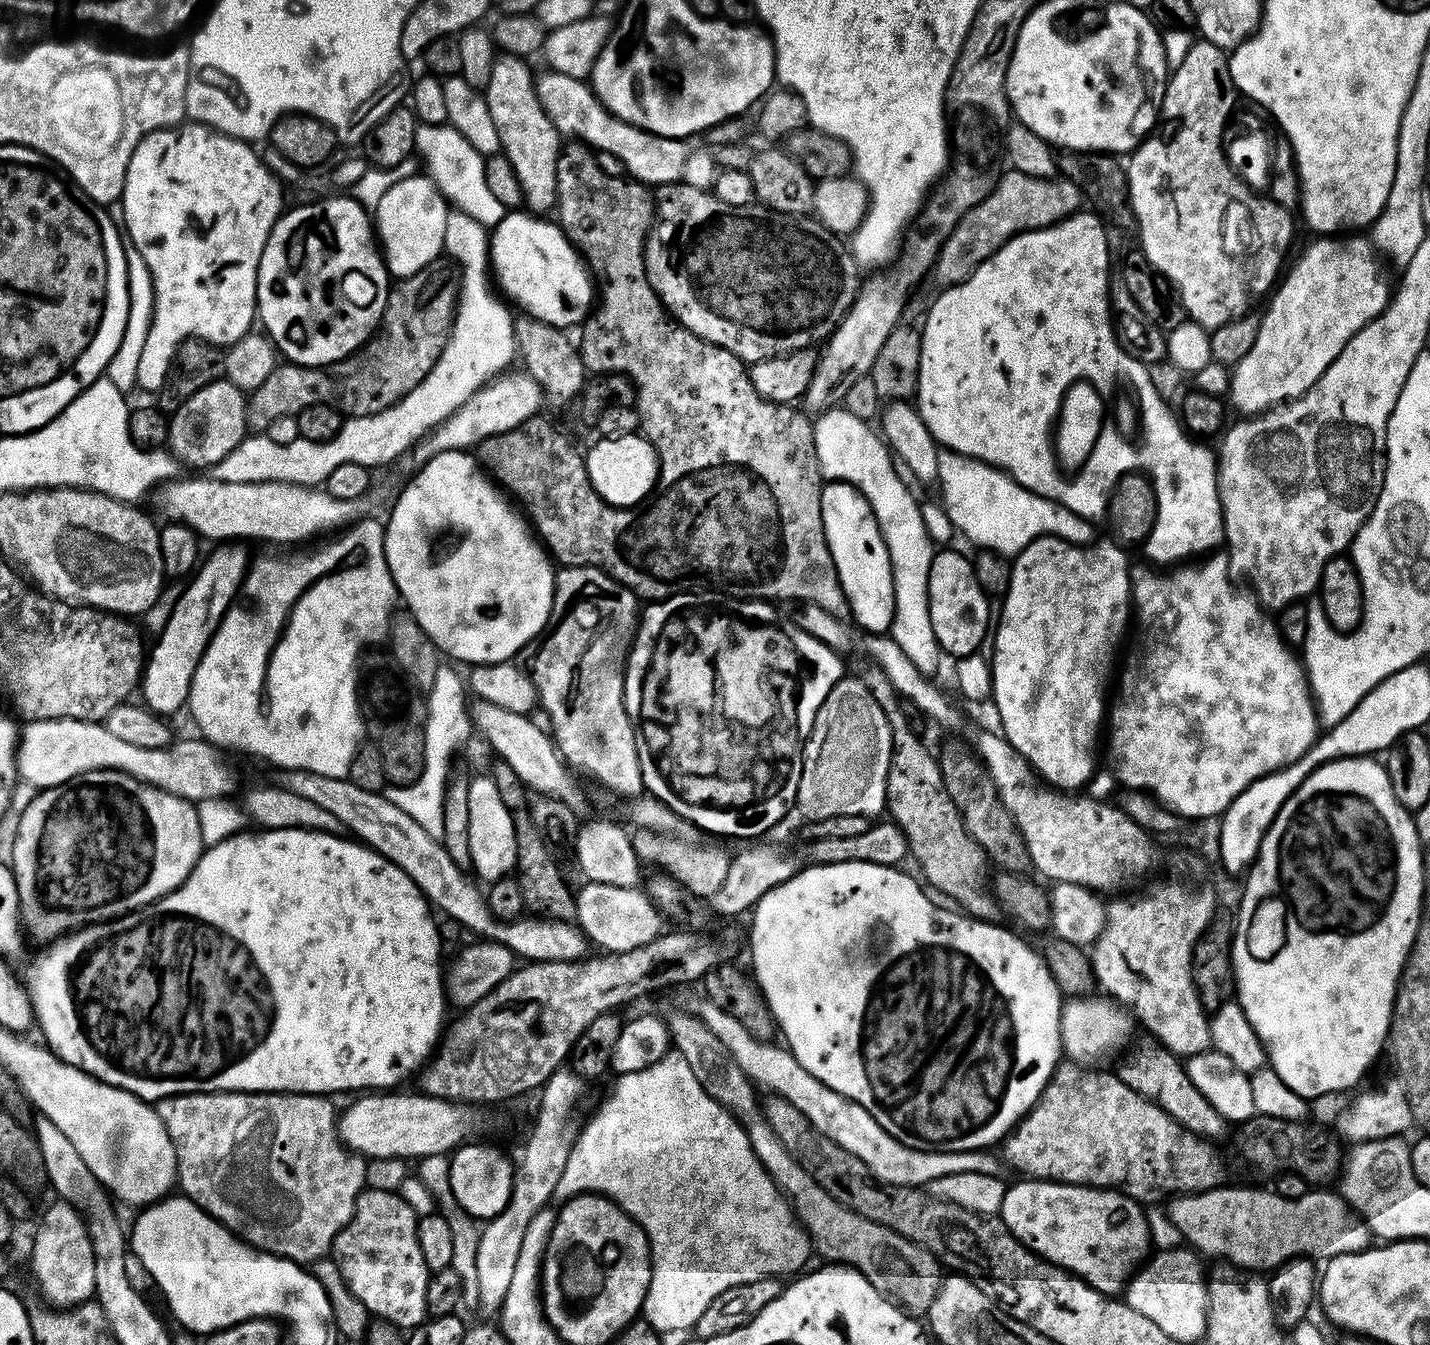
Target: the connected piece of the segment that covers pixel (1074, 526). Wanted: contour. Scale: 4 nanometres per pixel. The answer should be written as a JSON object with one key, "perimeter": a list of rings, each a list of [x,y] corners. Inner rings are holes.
{"perimeter":[[[940,450],[937,454],[938,487],[944,495],[948,520],[968,540],[981,549],[1015,557],[1031,540],[1040,536],[1057,536],[1069,544],[1087,545],[1093,539],[1087,519],[1071,512],[1055,500],[1047,500],[1022,487],[1007,472],[960,452]]]}

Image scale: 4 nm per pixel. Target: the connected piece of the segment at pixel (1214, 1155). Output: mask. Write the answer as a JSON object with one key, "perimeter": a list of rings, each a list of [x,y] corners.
{"perimeter":[[[1075,1062],[1057,1064],[1055,1074],[1049,1078],[1036,1105],[1004,1137],[1003,1163],[1017,1168],[1024,1178],[1115,1190],[1144,1206],[1155,1205],[1159,1196],[1172,1198],[1177,1194],[1208,1192],[1227,1181],[1224,1179],[1228,1176],[1228,1168],[1213,1141],[1204,1140],[1183,1128],[1158,1105],[1130,1090],[1115,1071],[1100,1070],[1096,1066],[1081,1066]]]}

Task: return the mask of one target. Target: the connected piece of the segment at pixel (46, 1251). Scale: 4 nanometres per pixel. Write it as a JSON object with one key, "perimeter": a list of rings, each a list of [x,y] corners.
{"perimeter":[[[55,1202],[44,1212],[44,1217],[40,1220],[40,1229],[36,1232],[36,1241],[32,1244],[32,1276],[36,1279],[39,1295],[53,1308],[74,1308],[78,1304],[87,1304],[96,1295],[96,1287],[94,1286],[94,1250],[92,1249],[92,1239],[88,1233],[88,1225],[83,1216],[67,1202]]]}

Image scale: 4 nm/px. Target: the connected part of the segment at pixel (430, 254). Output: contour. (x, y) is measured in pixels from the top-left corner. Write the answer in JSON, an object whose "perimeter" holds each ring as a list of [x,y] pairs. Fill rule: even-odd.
{"perimeter":[[[427,175],[408,176],[392,184],[380,196],[374,208],[374,228],[385,265],[393,277],[407,278],[427,268],[429,262],[444,252],[446,218],[450,204],[435,182]]]}

